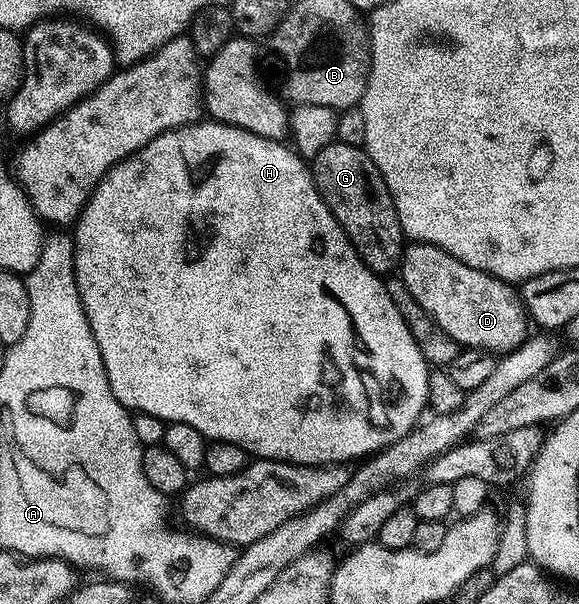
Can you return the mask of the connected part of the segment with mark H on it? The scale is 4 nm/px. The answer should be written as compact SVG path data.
M201 120L193 122L190 126L180 126L177 130L167 130L154 136L154 140L150 140L150 144L138 148L138 152L134 152L129 158L124 158L118 164L110 167L108 175L96 185L96 190L84 205L84 211L76 219L75 230L74 272L82 308L90 320L94 340L98 340L98 352L102 352L102 364L106 364L106 376L110 380L110 388L114 392L114 396L129 412L158 416L166 424L185 422L190 424L190 428L198 428L198 432L202 432L204 437L211 441L238 444L238 448L245 450L253 459L289 462L295 466L334 466L364 460L398 440L402 440L421 421L420 413L428 406L428 375L430 373L428 361L422 356L414 336L410 336L410 328L406 324L406 320L402 320L402 312L398 312L398 304L394 304L385 279L381 275L375 274L358 256L358 252L352 241L346 236L342 224L338 224L338 220L330 212L330 208L321 200L309 163L301 158L291 145L285 144L283 141L275 142L266 136L254 136L254 132L246 132L237 126L227 126L225 122L215 120Z

